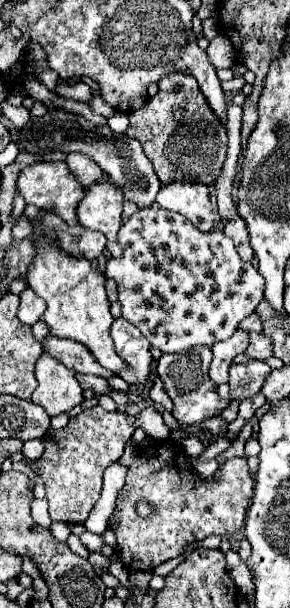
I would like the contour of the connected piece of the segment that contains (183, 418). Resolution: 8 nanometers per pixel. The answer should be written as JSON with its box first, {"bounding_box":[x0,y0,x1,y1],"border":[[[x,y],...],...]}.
{"bounding_box":[157,348,229,424],"border":[[[191,348],[191,352],[179,352],[179,354],[163,353],[159,358],[159,366],[157,366],[159,378],[163,380],[163,388],[167,396],[173,400],[171,414],[181,424],[201,424],[229,406],[229,400],[217,396],[215,392],[215,384],[207,374],[209,364],[211,364],[211,348]]]}

